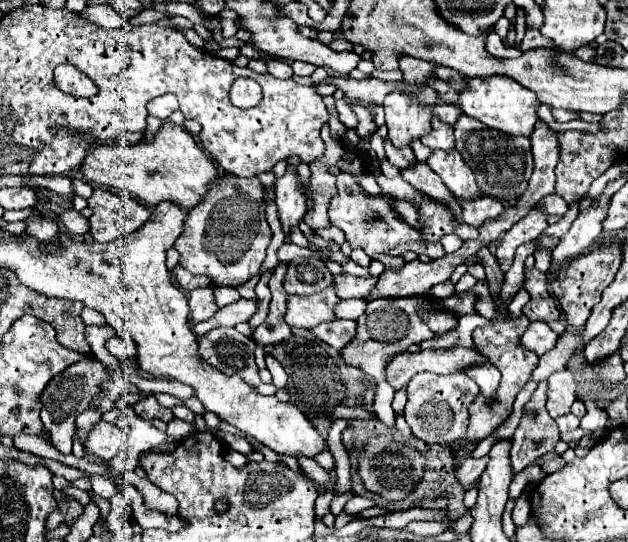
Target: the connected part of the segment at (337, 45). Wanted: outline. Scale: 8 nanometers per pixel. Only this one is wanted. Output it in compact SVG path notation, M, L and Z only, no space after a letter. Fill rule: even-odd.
M341 28L337 32L333 32L333 34L335 34L335 38L329 44L331 50L335 50L335 52L353 52L353 44L349 44L349 40L345 40Z

